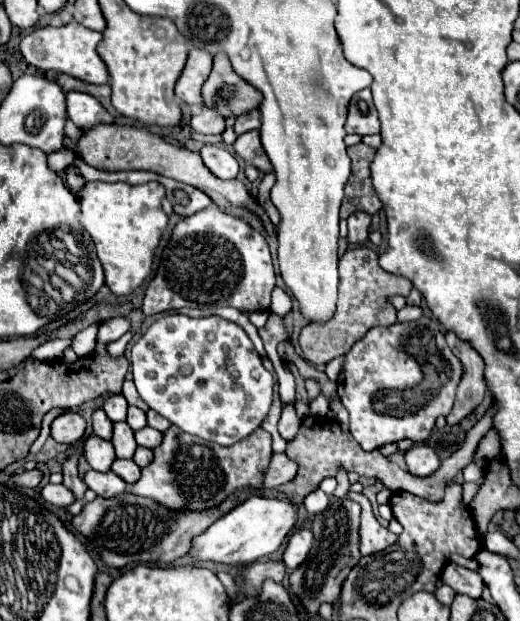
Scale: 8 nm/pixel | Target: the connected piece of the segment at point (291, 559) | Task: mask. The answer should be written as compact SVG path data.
M302 528L298 532L294 532L290 538L288 538L288 546L284 550L284 564L294 570L298 568L304 558L308 556L308 550L312 548L312 542L314 542L314 536L308 528Z

